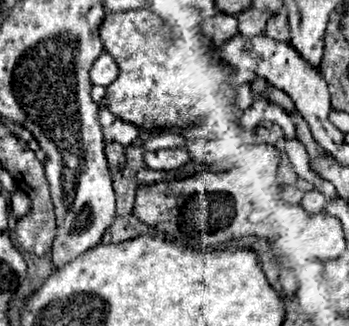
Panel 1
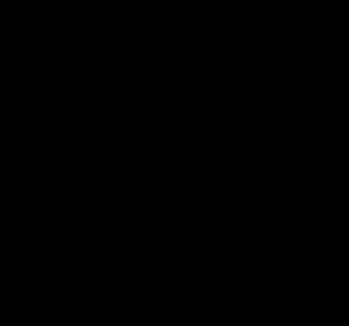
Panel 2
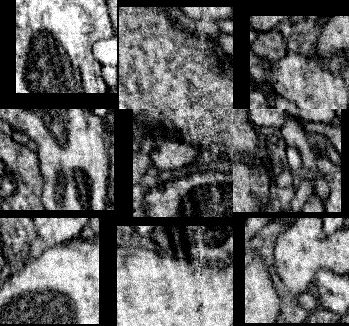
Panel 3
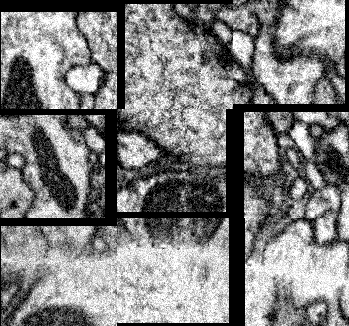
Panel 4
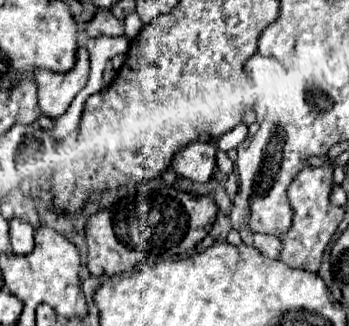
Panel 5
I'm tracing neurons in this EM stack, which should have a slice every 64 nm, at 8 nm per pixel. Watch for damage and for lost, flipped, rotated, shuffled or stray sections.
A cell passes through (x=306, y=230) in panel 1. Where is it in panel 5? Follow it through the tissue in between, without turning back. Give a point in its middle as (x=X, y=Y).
(x=50, y=274)

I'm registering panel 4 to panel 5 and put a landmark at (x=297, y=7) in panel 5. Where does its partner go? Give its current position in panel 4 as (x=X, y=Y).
(x=51, y=19)

